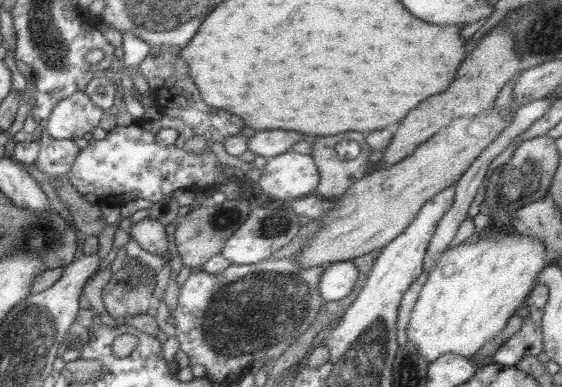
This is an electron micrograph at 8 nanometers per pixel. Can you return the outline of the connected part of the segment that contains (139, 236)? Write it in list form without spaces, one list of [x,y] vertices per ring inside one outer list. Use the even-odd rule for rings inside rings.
[[[144,217],[138,222],[132,223],[127,230],[129,238],[136,241],[136,244],[150,254],[162,256],[168,253],[168,238],[164,233],[164,225],[158,220]]]

